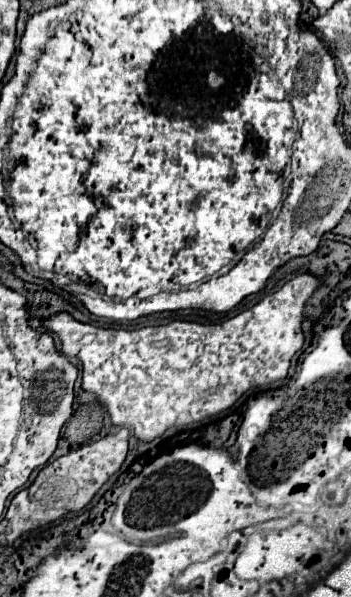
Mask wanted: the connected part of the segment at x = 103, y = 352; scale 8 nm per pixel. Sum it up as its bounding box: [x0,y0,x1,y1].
[45,274,319,440]

